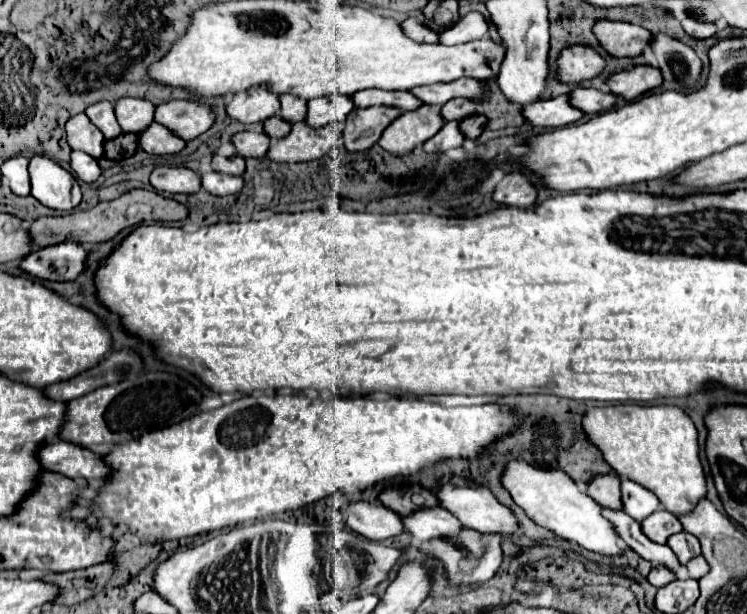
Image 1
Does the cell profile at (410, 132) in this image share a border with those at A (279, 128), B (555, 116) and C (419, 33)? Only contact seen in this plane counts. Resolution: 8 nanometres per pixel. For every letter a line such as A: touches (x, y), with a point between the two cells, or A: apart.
A: apart
B: apart
C: apart

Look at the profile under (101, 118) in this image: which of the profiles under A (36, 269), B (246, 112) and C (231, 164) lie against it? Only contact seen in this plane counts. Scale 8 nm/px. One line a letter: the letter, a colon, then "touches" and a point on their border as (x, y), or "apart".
A: apart
B: apart
C: apart

